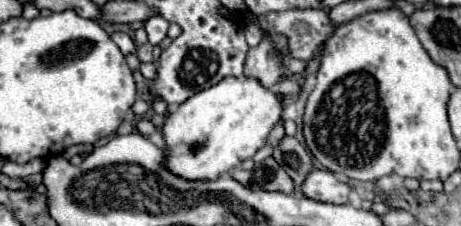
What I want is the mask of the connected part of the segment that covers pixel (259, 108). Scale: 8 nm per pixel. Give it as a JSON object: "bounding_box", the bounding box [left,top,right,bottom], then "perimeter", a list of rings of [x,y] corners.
{"bounding_box":[162,78,280,180],"perimeter":[[[224,78],[216,86],[194,94],[166,116],[162,126],[166,142],[164,164],[184,180],[216,180],[264,146],[280,114],[280,96],[260,86],[258,80]]]}

